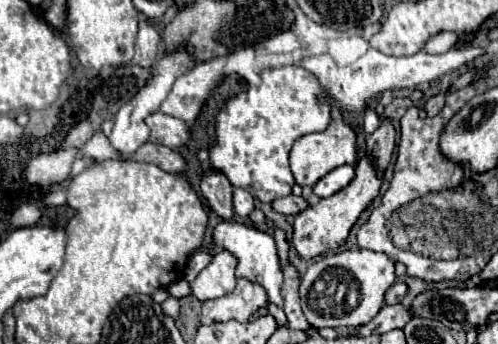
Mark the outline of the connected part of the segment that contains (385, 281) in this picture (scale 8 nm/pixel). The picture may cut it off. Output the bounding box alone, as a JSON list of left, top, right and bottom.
[300,249,396,327]

